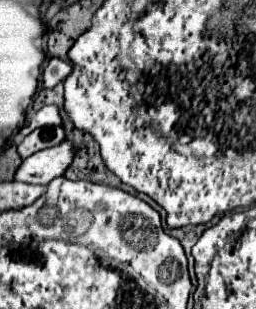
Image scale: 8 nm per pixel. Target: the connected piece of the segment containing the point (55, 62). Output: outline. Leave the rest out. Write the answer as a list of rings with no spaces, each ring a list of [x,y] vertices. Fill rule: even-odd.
[[[51,57],[47,61],[47,67],[43,69],[43,85],[47,89],[55,87],[57,83],[61,83],[67,75],[71,73],[71,65],[59,57]]]

